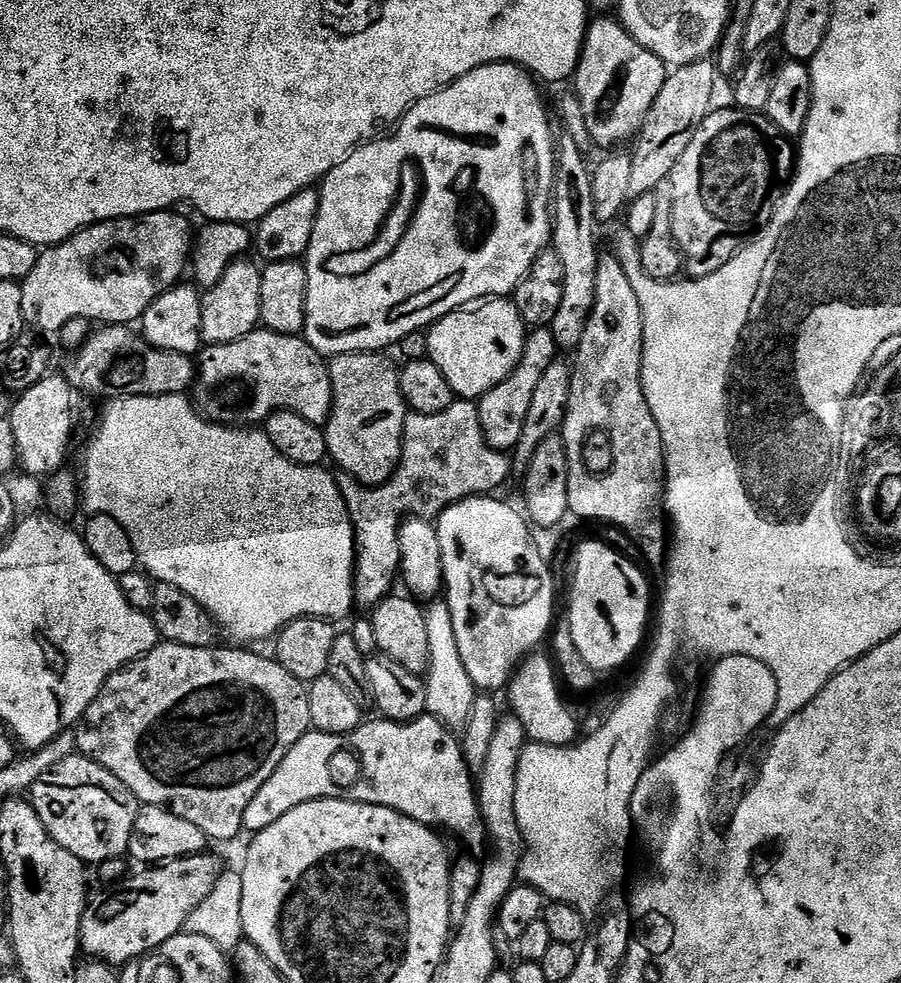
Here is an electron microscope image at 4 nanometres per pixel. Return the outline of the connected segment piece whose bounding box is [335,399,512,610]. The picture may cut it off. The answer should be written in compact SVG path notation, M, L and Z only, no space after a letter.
M457 399L446 410L442 410L442 414L418 414L417 412L411 413L406 418L404 423L404 445L402 446L402 454L400 455L400 465L396 467L394 473L385 484L379 486L369 486L367 484L360 484L350 474L342 471L335 473L336 485L342 494L342 498L346 502L346 510L352 519L352 529L356 532L356 579L353 580L354 594L356 595L355 603L360 604L365 610L371 610L380 604L389 594L393 591L392 583L397 583L400 576L400 526L408 517L416 518L436 518L440 513L446 511L452 504L458 503L459 500L468 500L471 496L486 496L495 493L495 488L503 486L507 480L512 476L512 461L505 453L500 452L496 448L492 448L486 442L486 438L482 434L482 422L480 421L479 407L471 400Z

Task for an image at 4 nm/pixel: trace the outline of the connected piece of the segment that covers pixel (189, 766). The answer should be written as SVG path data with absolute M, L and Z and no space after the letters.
M161 642L156 645L154 650L147 652L142 658L138 658L132 664L118 669L94 698L82 714L82 718L75 725L76 748L75 751L82 756L89 756L94 762L98 762L114 778L118 778L122 783L135 794L137 801L141 805L153 804L159 808L168 808L178 818L186 818L186 822L194 822L198 830L202 830L208 836L209 841L232 840L236 835L244 832L244 815L246 806L250 806L250 798L266 786L266 778L278 770L278 762L286 758L290 746L298 742L312 728L312 719L310 718L310 702L308 701L308 690L305 681L294 678L290 670L286 670L271 655L259 656L244 646L232 646L236 648L219 648L213 646L210 648L195 648L194 646L178 646Z

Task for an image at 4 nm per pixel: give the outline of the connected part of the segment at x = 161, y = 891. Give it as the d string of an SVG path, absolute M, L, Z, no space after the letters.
M208 855L187 856L181 860L170 860L167 864L140 870L137 876L132 876L129 880L121 879L115 886L108 886L105 892L100 892L97 896L95 893L89 899L80 923L80 947L83 955L109 966L123 966L148 955L158 946L162 946L162 942L179 936L187 925L190 914L207 898L216 880L222 875L219 862Z

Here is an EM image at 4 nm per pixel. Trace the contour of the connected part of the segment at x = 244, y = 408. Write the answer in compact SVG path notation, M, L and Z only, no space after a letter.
M257 330L229 344L210 344L199 353L196 382L190 393L197 412L214 424L229 428L255 429L275 412L293 412L306 422L327 424L332 413L332 383L328 373L329 361L310 346L303 335L286 336L277 332Z

